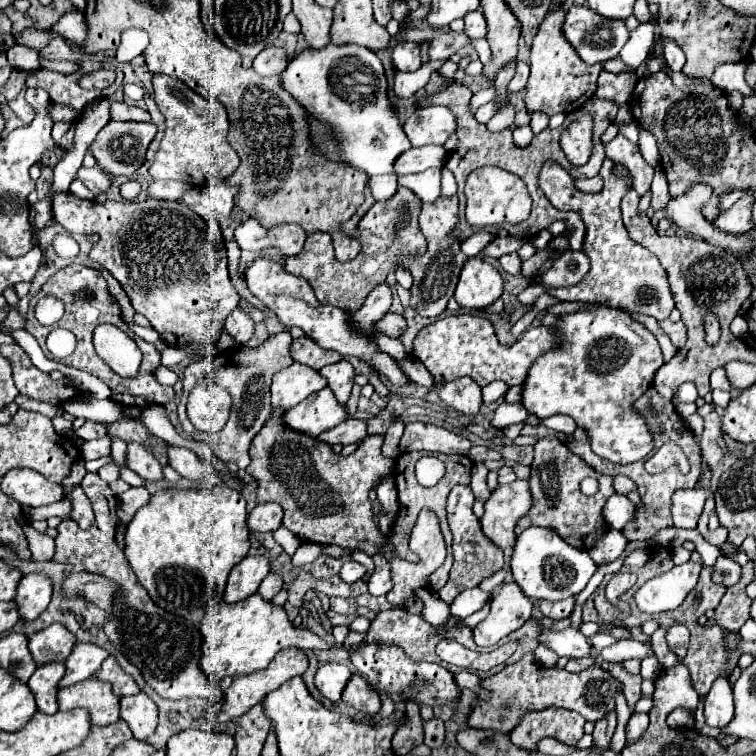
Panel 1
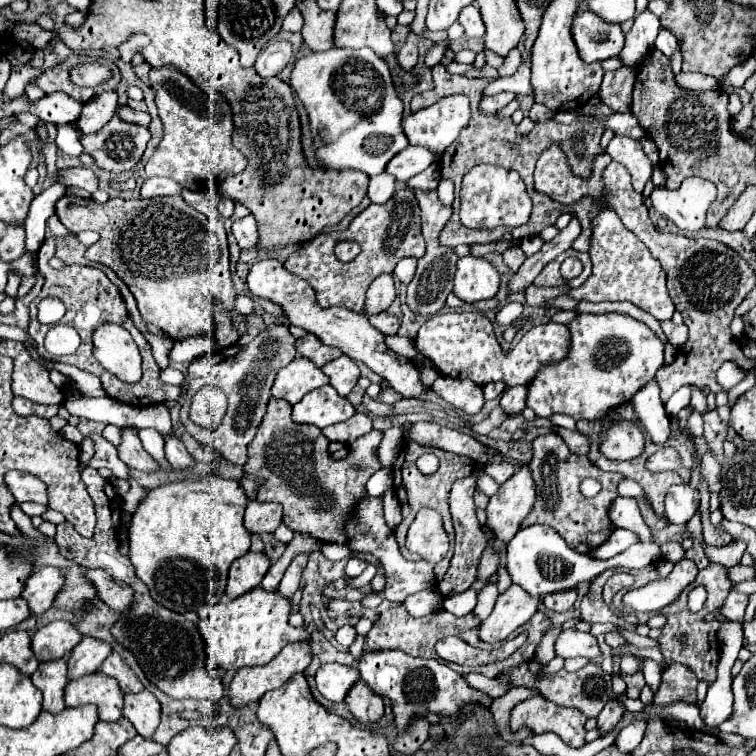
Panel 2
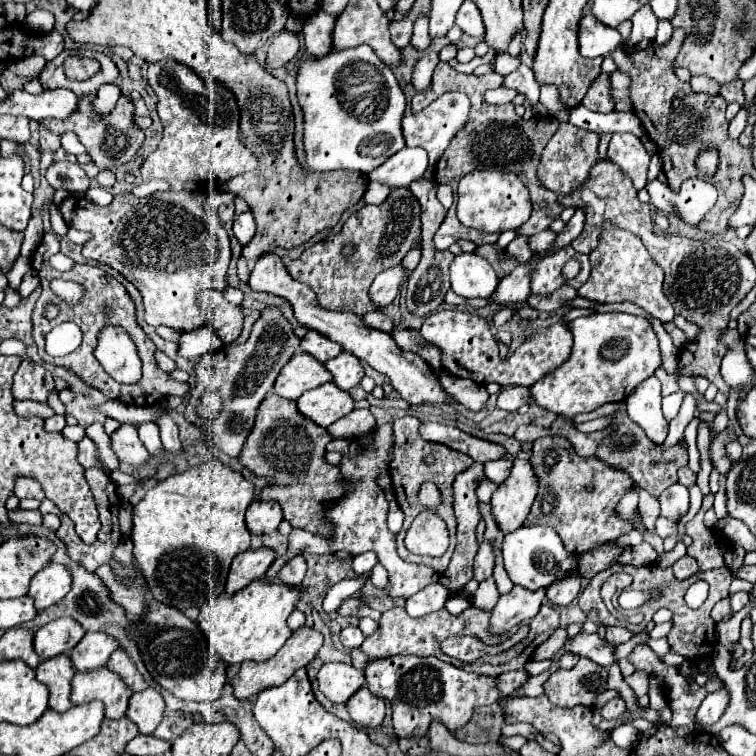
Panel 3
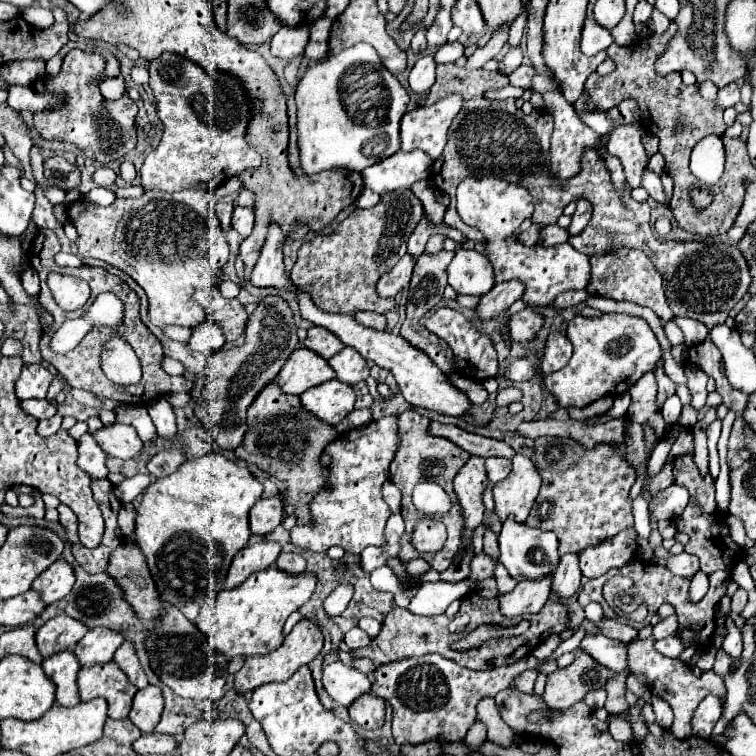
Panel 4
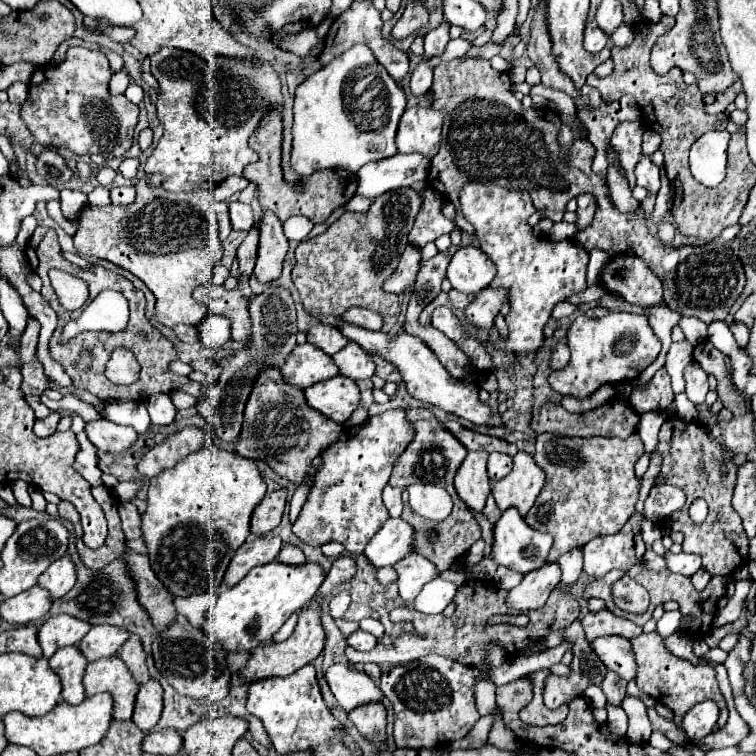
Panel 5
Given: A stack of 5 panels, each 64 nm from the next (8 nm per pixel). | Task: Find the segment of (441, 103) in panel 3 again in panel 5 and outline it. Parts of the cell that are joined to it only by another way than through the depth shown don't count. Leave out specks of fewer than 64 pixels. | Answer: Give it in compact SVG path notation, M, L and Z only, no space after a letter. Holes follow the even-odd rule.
M412 106L400 118L396 132L396 146L402 154L418 152L424 158L434 158L440 148L444 112L428 106Z

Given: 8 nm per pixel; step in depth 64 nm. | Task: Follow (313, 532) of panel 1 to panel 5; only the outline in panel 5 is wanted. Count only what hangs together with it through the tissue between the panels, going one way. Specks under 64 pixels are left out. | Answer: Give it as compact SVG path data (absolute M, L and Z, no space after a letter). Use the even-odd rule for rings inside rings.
M268 366L254 380L254 388L244 410L244 424L236 452L244 458L266 460L278 476L284 476L294 484L302 484L304 474L310 474L312 478L316 472L310 468L310 462L320 456L324 448L332 446L338 436L340 426L310 408L304 390L286 384L280 368Z

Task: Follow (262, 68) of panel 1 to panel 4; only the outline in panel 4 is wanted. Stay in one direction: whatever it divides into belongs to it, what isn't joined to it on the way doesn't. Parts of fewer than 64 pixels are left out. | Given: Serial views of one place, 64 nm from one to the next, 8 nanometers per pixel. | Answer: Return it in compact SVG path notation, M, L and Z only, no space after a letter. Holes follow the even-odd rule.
M280 28L272 40L270 40L270 46L272 46L272 54L278 56L278 58L296 58L304 52L308 44L308 30L306 28Z

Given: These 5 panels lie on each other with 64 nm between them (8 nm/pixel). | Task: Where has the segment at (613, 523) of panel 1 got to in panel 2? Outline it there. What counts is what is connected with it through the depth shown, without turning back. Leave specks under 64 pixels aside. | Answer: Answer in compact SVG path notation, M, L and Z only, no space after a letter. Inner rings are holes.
M620 496L614 502L614 506L610 508L610 516L612 516L612 522L618 524L618 528L628 528L628 530L636 532L642 542L652 542L652 532L640 514L636 498Z

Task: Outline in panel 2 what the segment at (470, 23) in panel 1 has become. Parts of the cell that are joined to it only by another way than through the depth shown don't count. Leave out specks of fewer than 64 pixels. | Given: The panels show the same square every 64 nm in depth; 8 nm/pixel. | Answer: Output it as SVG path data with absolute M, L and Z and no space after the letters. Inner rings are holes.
M474 4L466 6L466 8L460 12L458 22L462 24L466 36L472 36L472 38L482 38L482 36L484 36L484 22L482 22L482 18L480 18L480 10L478 10Z

